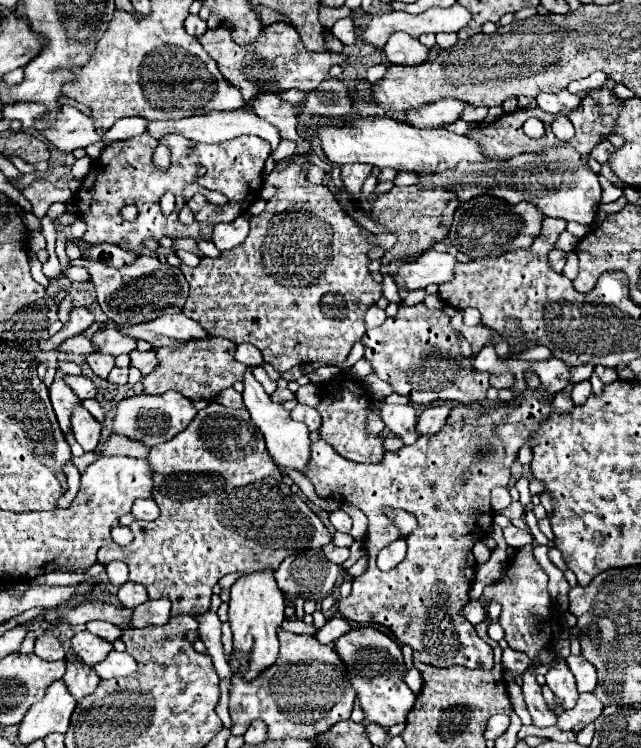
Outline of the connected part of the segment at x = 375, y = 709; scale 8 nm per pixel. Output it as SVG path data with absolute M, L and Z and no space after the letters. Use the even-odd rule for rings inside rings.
M368 626L368 628L352 628L348 634L338 638L336 650L340 658L346 664L348 678L352 682L352 688L358 694L358 700L362 704L362 710L366 714L368 722L374 722L382 728L390 728L398 722L404 722L408 712L414 706L414 692L406 686L404 682L404 660L402 660L402 650L400 646L382 634L380 630Z

